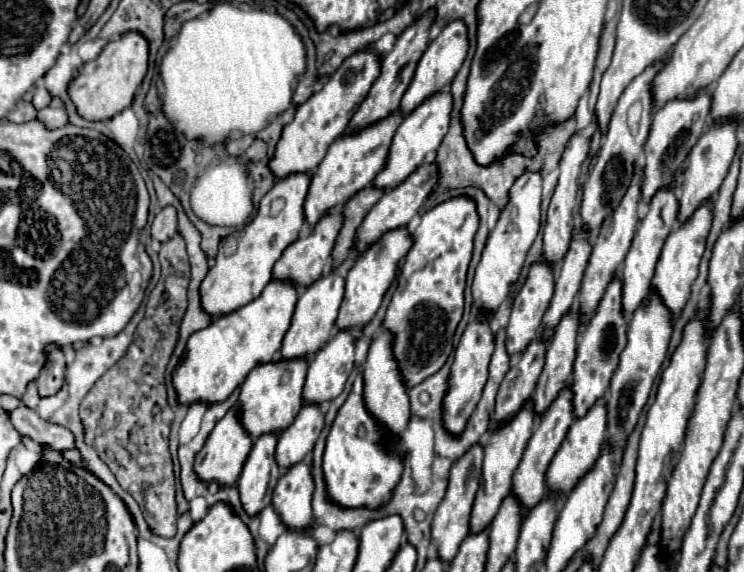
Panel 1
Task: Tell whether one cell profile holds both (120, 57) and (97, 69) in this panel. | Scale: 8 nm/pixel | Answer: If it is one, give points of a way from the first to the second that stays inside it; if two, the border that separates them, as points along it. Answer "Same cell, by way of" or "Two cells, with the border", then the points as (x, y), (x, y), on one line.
Same cell, by way of (114, 73)

